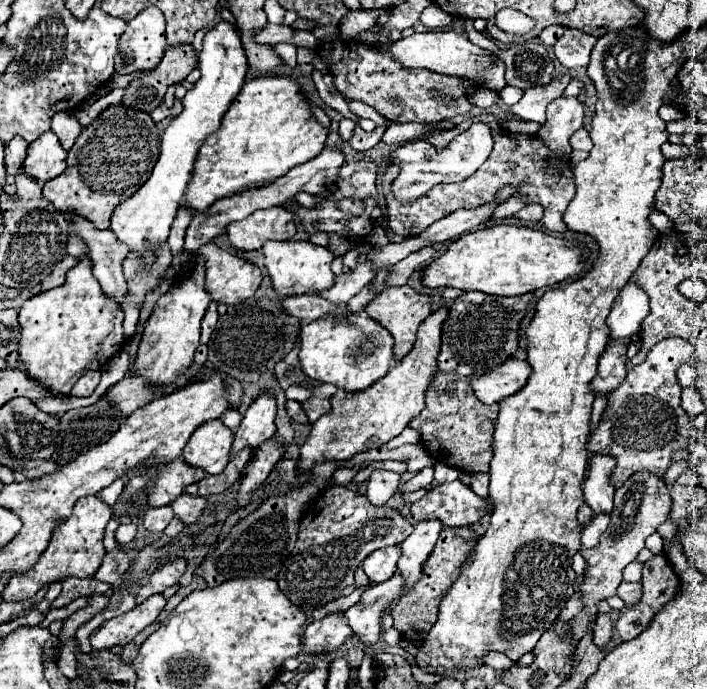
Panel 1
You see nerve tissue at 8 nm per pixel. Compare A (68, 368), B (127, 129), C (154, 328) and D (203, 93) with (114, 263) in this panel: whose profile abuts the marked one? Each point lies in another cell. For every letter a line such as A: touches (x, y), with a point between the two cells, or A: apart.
A: touches (100, 285)
B: touches (90, 221)
C: apart
D: touches (118, 239)

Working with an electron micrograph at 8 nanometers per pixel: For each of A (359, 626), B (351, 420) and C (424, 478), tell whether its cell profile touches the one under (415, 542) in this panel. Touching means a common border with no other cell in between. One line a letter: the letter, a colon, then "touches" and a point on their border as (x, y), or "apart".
A: touches (401, 587)
B: apart
C: apart

